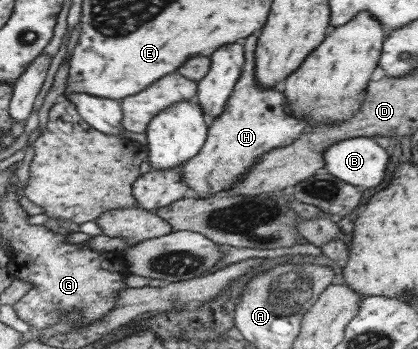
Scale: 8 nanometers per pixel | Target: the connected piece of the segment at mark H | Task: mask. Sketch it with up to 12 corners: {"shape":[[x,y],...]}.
{"shape":[[257,33],[208,122],[201,149],[181,165],[197,198],[220,195],[259,155],[309,128],[283,93],[253,75]]}

